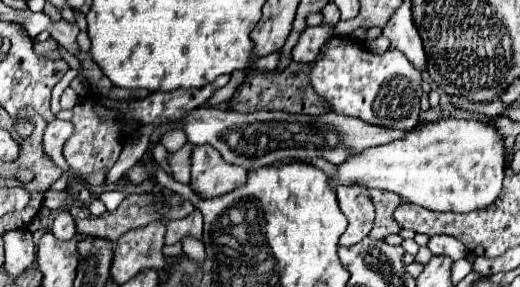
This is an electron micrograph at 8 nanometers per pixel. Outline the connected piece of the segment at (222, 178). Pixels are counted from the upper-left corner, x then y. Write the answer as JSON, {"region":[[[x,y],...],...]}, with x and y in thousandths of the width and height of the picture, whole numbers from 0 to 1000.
{"region":[[[404,505],[373,512],[369,526],[369,631],[365,652],[385,693],[412,693],[465,652],[477,596],[458,575],[438,575]]]}

